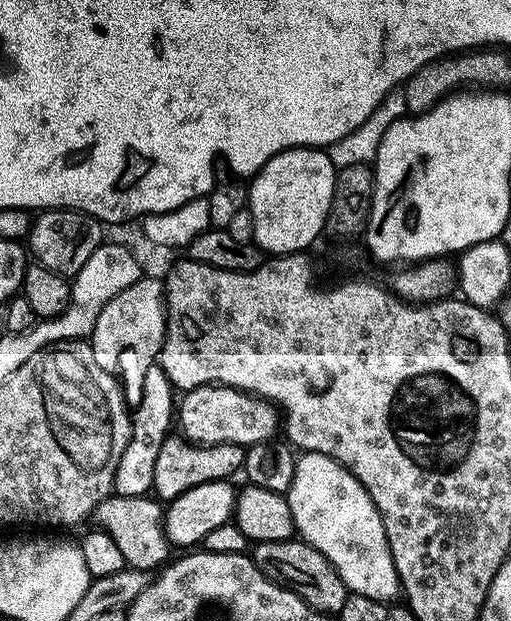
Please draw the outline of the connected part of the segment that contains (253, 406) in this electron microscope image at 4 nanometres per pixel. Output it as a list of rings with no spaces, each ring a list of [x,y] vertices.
[[[211,386],[187,392],[180,400],[181,435],[190,443],[211,448],[217,444],[235,444],[247,450],[265,445],[280,432],[280,412],[275,405],[259,400],[248,392]]]

